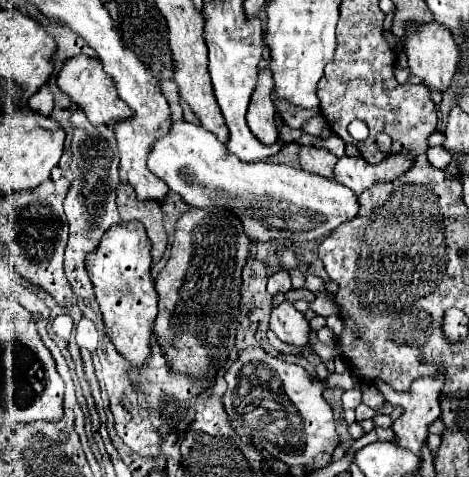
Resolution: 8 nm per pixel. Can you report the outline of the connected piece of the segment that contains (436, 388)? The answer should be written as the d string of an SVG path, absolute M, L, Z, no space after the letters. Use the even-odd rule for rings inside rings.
M443 373L423 375L423 377L415 379L415 381L411 383L411 389L405 391L405 393L397 393L397 391L393 391L389 385L385 385L385 383L381 383L381 381L375 383L377 389L383 393L385 401L389 401L389 403L393 403L393 405L401 405L401 407L405 409L405 413L393 423L393 431L395 431L395 435L397 435L397 443L399 443L401 447L409 449L409 451L415 451L417 455L421 455L421 445L423 445L423 441L427 439L427 427L429 427L429 423L433 423L433 421L439 417L439 413L441 413L441 409L439 409L439 403L441 403L441 401L439 401L439 399L441 399L443 381L445 381L445 375L443 375Z

